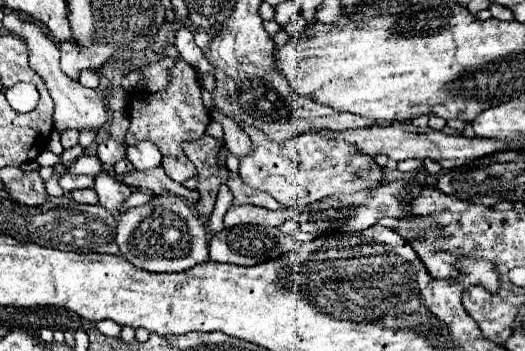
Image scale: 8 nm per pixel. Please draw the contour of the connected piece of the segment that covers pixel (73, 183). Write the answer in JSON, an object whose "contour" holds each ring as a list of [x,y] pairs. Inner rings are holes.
{"contour":[[[65,172],[61,178],[61,188],[65,192],[71,192],[75,188],[93,188],[93,176],[75,176]]]}

